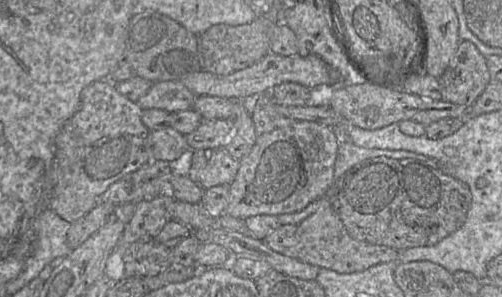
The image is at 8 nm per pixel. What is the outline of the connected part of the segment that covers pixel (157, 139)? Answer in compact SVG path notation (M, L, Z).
M172 127L150 133L150 151L153 160L171 162L177 160L188 149L185 136Z

